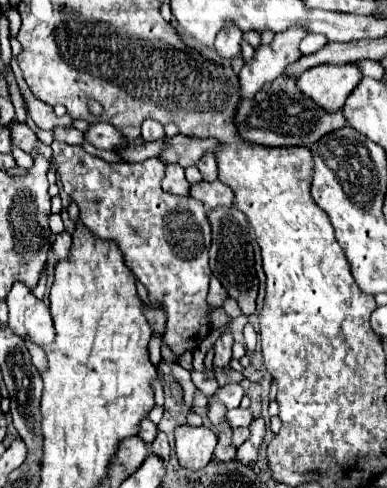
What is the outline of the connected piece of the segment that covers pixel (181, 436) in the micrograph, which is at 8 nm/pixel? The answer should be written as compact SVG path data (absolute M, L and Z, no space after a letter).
M178 426L176 428L176 456L180 466L188 470L202 470L212 458L216 448L216 434L206 426Z

